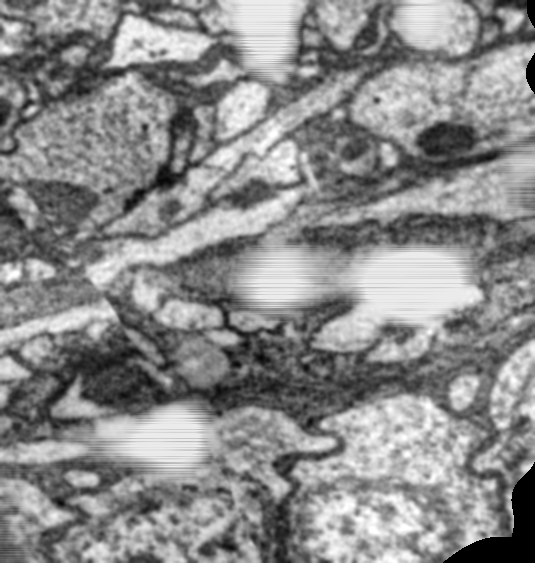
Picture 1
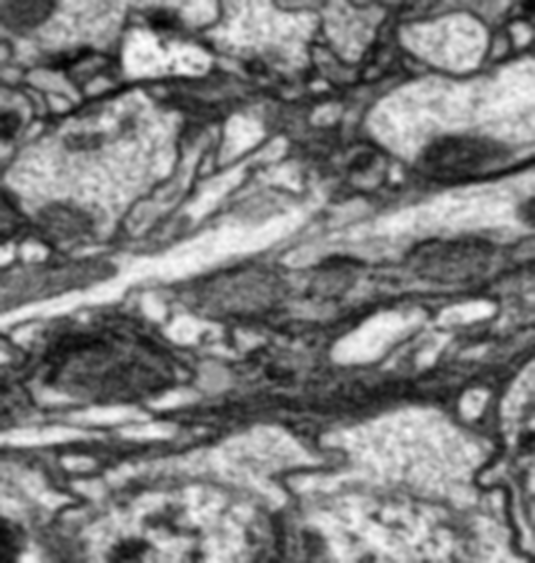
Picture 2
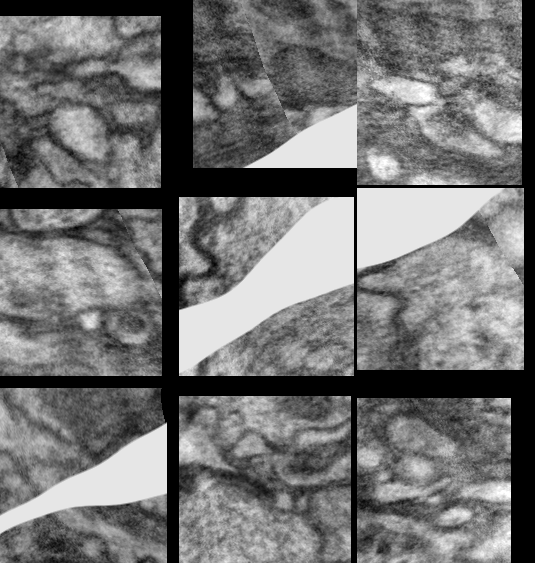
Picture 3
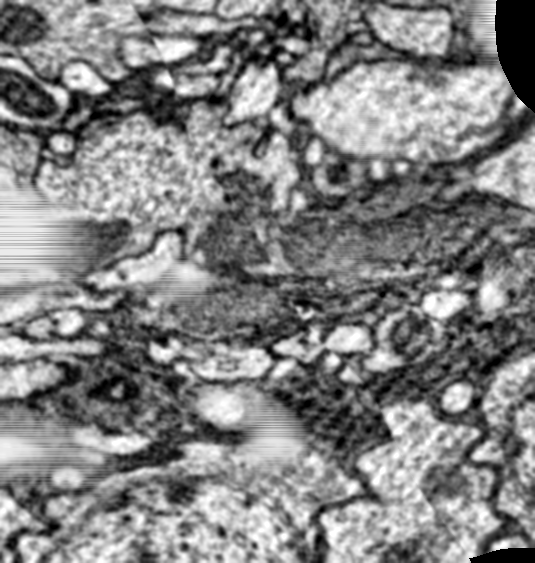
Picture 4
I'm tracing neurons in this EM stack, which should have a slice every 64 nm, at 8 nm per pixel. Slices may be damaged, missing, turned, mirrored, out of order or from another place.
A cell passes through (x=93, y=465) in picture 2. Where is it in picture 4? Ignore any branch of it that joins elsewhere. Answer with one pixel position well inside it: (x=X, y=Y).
(x=69, y=479)

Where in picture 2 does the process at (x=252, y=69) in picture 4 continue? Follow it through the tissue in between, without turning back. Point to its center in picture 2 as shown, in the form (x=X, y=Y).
(x=246, y=130)

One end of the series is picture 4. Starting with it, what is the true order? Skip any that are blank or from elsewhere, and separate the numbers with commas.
4, 3, 1, 2

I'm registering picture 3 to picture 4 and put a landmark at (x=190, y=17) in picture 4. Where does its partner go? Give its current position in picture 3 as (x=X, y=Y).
(x=143, y=44)

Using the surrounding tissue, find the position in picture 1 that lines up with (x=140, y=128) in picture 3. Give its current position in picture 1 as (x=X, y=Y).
(x=189, y=97)

